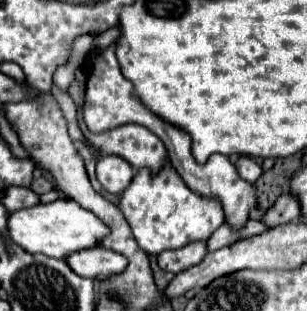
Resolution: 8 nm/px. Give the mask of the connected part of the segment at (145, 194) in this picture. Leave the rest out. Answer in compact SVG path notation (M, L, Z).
M169 157L155 175L149 169L137 171L131 185L121 195L119 209L133 229L139 247L149 255L159 255L165 249L179 249L197 239L209 239L211 233L225 221L219 199L199 197L199 193L183 185L183 179L171 165Z

